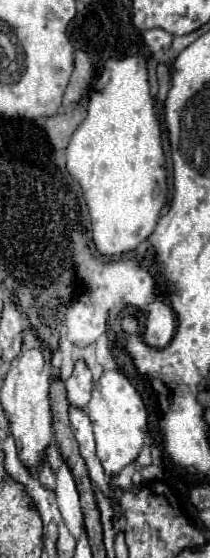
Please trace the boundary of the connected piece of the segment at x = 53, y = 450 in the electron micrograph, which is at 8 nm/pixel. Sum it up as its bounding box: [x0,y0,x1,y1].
[46,443,61,472]

